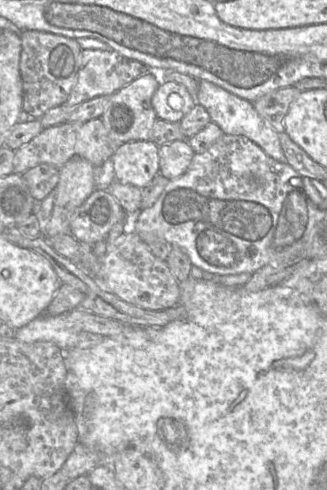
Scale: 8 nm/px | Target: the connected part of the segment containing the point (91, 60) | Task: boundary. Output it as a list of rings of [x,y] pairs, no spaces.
[[[84,49],[80,54],[80,67],[77,83],[69,98],[63,104],[76,107],[79,104],[98,96],[111,96],[122,87],[147,72],[148,67],[136,60],[124,58],[114,50]]]

